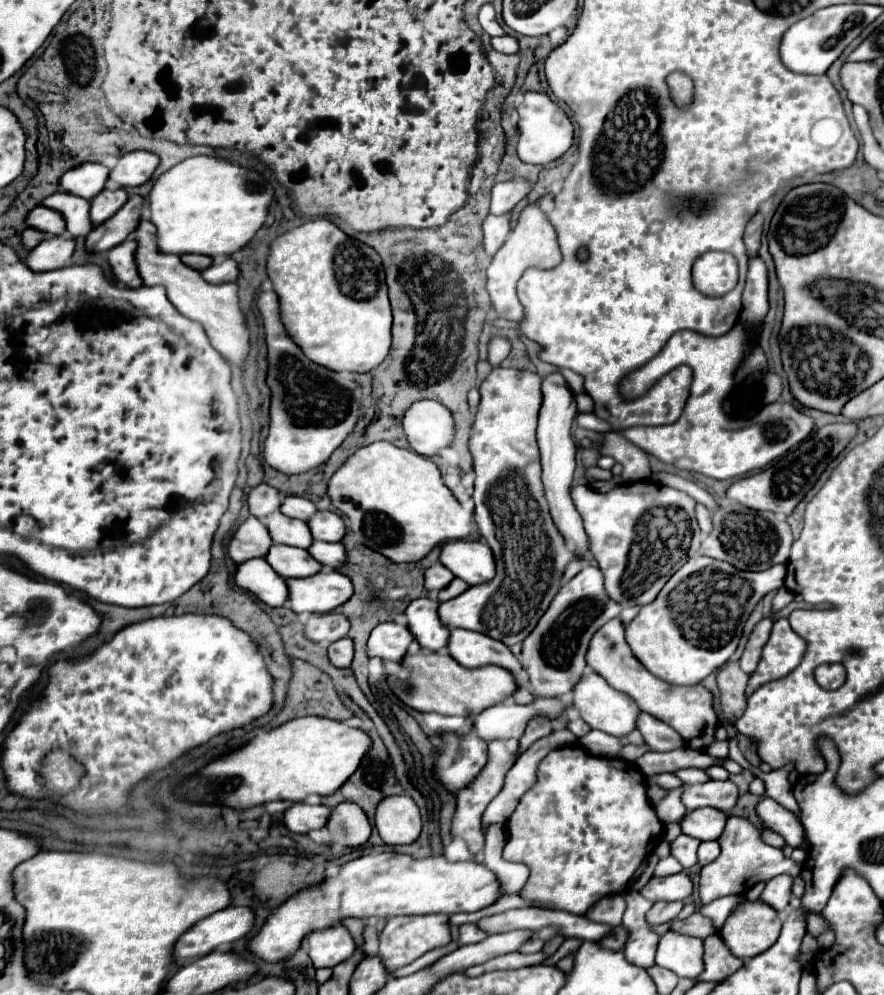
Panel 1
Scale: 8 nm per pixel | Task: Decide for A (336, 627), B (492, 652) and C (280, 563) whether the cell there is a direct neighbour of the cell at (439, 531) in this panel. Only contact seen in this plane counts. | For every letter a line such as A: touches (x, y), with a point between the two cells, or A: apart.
A: apart
B: apart
C: apart

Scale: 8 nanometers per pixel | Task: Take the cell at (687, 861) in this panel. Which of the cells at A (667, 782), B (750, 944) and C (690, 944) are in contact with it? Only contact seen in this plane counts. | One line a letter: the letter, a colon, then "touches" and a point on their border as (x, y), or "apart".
A: apart
B: apart
C: apart

